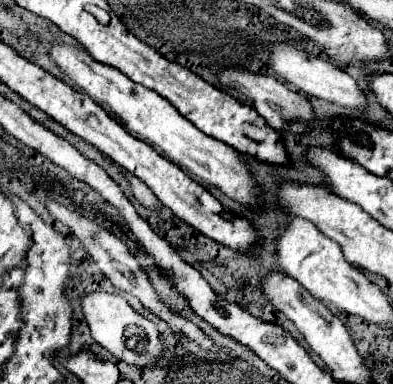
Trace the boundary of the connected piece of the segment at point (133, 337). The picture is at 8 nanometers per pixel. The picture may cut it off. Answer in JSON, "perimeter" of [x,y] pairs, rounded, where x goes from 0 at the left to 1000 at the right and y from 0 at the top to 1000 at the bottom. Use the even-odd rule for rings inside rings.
{"perimeter":[[[275,760],[224,766],[209,781],[209,813],[234,859],[234,880],[254,901],[265,901],[290,932],[356,958],[387,958],[397,953],[397,943],[417,932],[417,896],[407,885],[407,865],[397,844],[366,828],[361,818],[351,818],[331,792],[316,786],[310,771]]]}

